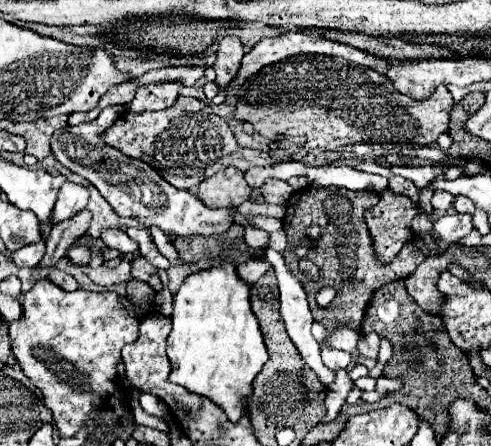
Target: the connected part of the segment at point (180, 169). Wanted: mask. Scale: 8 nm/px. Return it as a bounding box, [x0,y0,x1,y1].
[102,97,272,189]

